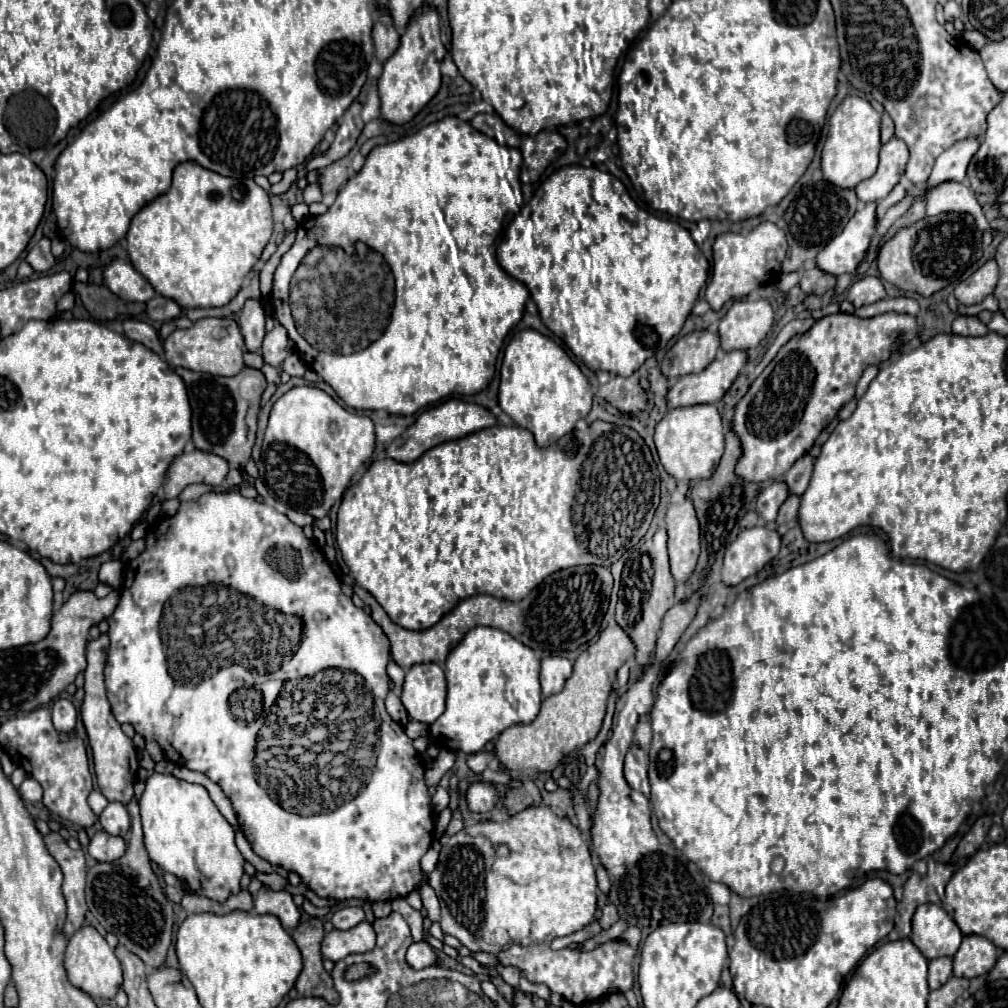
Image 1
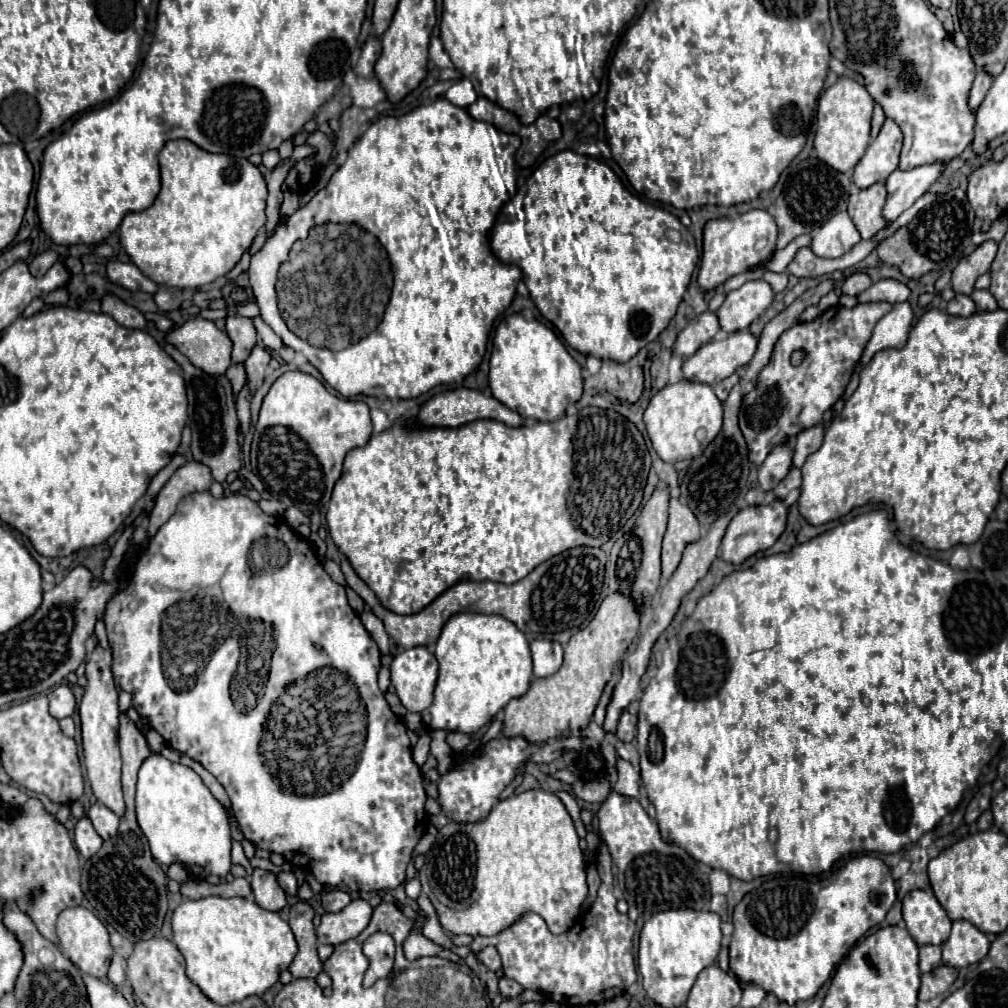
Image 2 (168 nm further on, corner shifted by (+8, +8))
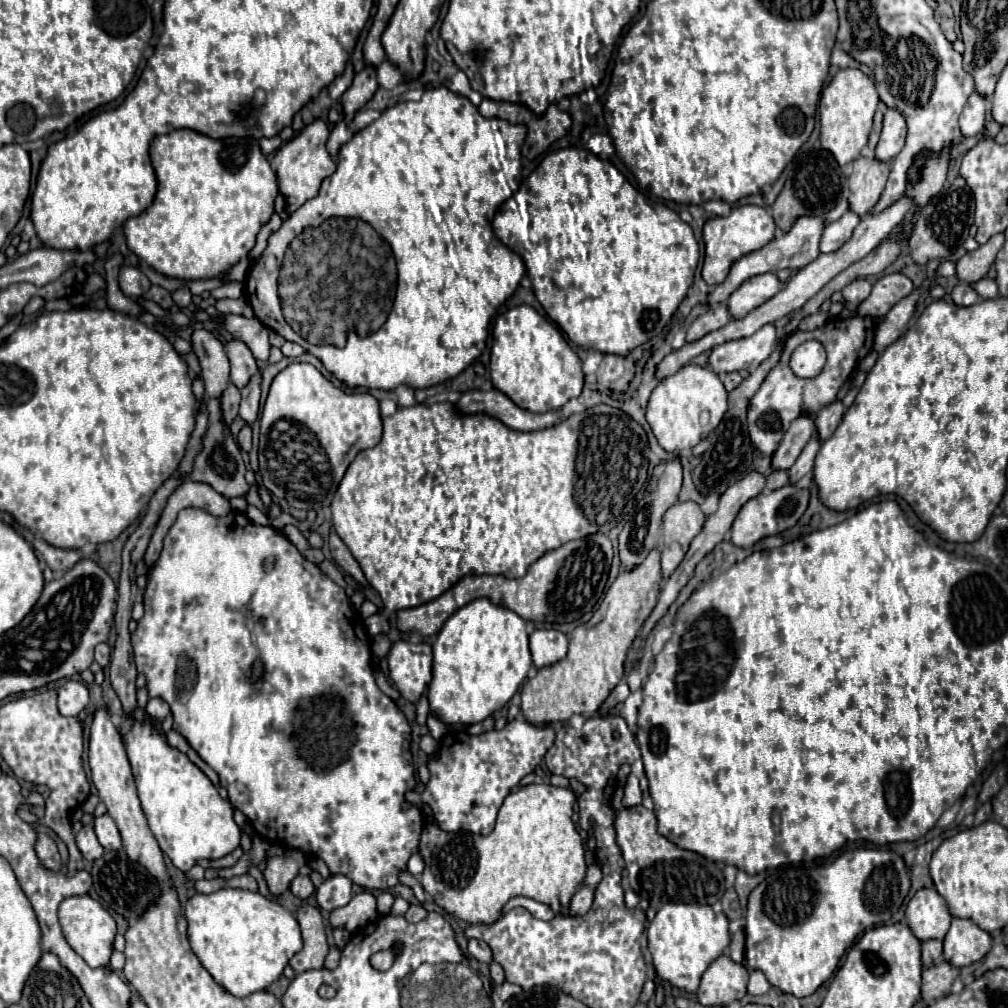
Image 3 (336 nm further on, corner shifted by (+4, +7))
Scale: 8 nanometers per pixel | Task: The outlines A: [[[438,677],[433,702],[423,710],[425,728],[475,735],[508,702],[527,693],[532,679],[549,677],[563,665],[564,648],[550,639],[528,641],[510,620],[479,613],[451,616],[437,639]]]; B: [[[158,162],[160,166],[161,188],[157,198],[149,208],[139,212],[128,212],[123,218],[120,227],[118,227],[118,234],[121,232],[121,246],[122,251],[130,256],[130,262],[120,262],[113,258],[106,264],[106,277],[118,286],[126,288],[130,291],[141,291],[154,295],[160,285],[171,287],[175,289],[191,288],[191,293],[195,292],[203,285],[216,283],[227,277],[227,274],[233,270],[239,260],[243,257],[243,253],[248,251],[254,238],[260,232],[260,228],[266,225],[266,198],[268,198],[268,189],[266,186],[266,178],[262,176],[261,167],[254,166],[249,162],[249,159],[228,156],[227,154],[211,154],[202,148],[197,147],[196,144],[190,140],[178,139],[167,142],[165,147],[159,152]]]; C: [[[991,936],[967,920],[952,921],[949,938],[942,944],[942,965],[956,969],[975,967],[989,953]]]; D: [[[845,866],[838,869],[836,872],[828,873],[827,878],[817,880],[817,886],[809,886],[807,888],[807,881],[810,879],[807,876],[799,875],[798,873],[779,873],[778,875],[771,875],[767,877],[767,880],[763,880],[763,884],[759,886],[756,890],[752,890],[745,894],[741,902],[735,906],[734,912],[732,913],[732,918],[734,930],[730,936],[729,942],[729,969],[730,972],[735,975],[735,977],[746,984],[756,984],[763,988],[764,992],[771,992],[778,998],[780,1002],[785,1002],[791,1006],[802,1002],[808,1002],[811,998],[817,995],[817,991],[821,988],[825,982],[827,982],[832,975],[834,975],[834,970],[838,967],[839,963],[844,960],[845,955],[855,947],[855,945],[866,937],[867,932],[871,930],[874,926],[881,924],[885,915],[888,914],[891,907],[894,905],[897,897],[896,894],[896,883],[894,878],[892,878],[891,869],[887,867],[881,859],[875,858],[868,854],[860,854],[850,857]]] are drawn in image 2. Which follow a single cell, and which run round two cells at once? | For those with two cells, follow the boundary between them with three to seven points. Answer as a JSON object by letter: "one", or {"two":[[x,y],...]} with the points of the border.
{"A":{"two":[[530,641],[529,651],[531,654],[531,675],[533,677]]},"B":{"two":[[130,262],[134,263],[158,286]]},"C":"one","D":"one"}

